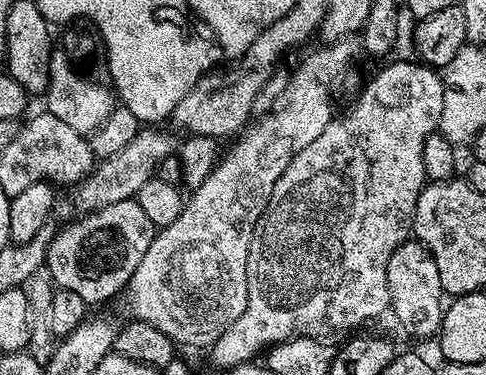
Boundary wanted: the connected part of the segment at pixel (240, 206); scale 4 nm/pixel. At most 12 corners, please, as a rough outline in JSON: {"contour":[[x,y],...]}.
{"contour":[[356,35],[309,52],[154,235],[136,319],[211,346],[295,154],[335,119]]}

